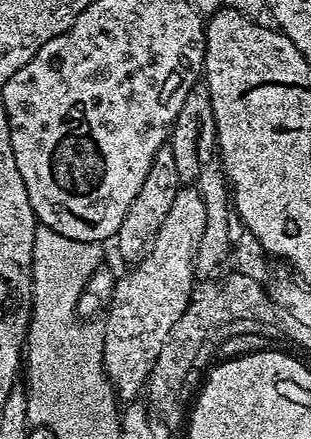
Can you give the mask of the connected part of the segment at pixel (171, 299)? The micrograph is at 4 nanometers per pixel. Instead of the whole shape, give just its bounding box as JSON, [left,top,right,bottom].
[102,187,205,403]

